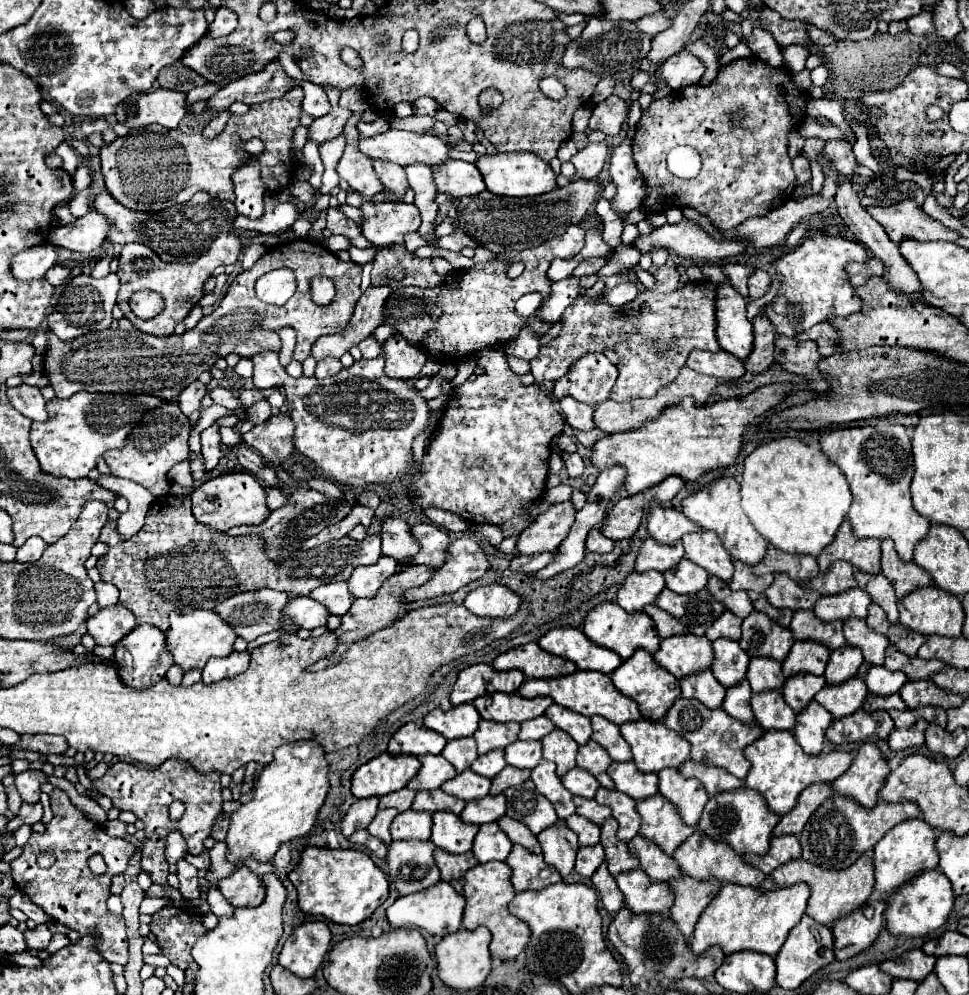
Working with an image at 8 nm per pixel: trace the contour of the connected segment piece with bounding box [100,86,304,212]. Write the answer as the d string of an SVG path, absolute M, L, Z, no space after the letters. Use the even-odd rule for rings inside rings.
M298 86L284 98L254 104L246 114L232 114L222 134L212 140L202 136L204 112L198 114L196 120L186 116L176 130L166 130L156 124L130 130L124 138L116 138L112 144L100 148L106 190L122 206L144 212L166 210L174 204L188 202L196 192L208 192L212 198L234 202L234 186L230 176L250 158L242 146L250 138L260 138L266 146L264 154L256 156L262 166L262 182L270 192L280 192L292 180L294 172L292 134L298 126L294 118L300 118L302 98L304 90Z

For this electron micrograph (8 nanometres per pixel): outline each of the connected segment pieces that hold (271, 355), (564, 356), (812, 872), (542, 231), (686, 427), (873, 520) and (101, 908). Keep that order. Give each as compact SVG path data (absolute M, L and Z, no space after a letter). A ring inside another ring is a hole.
M260 352L252 356L254 388L281 387L286 390L290 416L294 420L294 446L308 456L322 472L350 490L362 490L372 484L388 486L410 472L412 440L428 424L430 408L410 382L392 380L384 374L382 356L354 362L340 374L318 380L290 378L278 362L278 352Z
M668 260L658 268L650 266L648 272L653 275L655 286L640 292L632 302L624 306L608 306L602 296L576 296L572 306L568 306L562 314L562 332L550 344L540 346L538 356L530 362L536 384L542 386L546 382L556 382L566 374L572 362L584 356L585 352L604 352L608 348L614 348L620 360L616 364L618 380L610 392L610 398L616 402L652 398L656 390L678 376L692 350L720 350L714 334L716 286L712 282L688 282L680 286L674 260ZM550 346L560 346L560 350L552 348L550 352Z
M862 854L860 860L856 860L848 870L822 870L820 866L814 866L802 858L786 862L784 866L776 868L762 884L762 890L774 890L782 886L792 886L796 882L806 882L812 888L812 896L808 902L808 914L820 922L820 924L832 924L836 918L852 912L854 908L860 908L868 896L874 890L874 858L872 854Z
M572 180L566 188L556 188L532 198L502 198L484 190L482 194L458 200L458 222L466 236L494 254L502 254L504 250L526 250L540 246L542 242L564 234L568 226L578 224L596 202L598 192L600 184L594 180Z
M768 384L754 390L744 398L718 400L714 404L698 406L692 396L684 396L680 402L666 406L656 420L648 420L642 428L628 432L614 432L594 444L592 464L598 470L612 466L626 468L624 486L628 494L638 494L648 486L666 480L668 476L680 476L682 480L698 480L704 472L716 470L720 466L730 466L742 450L742 434L748 424L774 408L784 400L784 390L788 384Z
M876 420L866 426L854 426L854 428L840 428L832 432L824 432L820 438L822 452L844 472L850 492L852 492L852 506L848 512L848 520L854 528L854 534L860 538L892 538L896 544L896 552L904 562L912 560L914 546L926 536L930 522L920 516L910 500L910 480L914 474L914 462L912 462L912 448L908 430L894 422L894 420Z
M60 788L50 794L50 808L54 814L52 822L42 834L32 834L24 846L22 856L10 862L12 880L16 882L18 890L24 892L34 904L38 904L52 920L68 926L70 930L76 930L82 936L92 936L96 940L96 949L106 962L118 962L124 966L128 960L124 918L112 914L106 908L106 900L110 898L112 878L126 870L128 860L136 848L122 838L108 836L98 824L88 820ZM92 854L102 854L108 866L106 874L96 876L88 868L88 858Z

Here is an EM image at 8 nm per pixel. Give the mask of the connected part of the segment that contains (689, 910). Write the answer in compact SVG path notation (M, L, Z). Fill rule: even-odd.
M678 876L672 882L672 890L676 894L676 902L670 910L672 920L678 924L678 928L686 934L686 938L692 936L694 926L702 914L702 910L712 902L712 898L720 890L718 880L696 880L692 876Z

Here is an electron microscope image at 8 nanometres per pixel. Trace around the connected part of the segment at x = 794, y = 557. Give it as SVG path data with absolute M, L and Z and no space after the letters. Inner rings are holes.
M768 546L766 558L762 562L758 562L756 566L752 566L752 572L756 574L766 574L766 572L786 572L792 580L798 580L798 572L800 572L800 564L802 564L802 556L798 554L789 554Z

